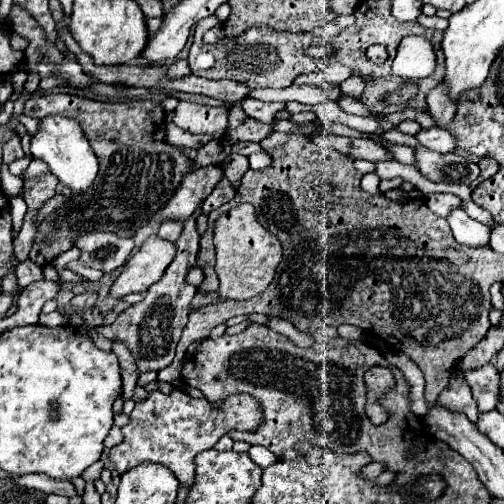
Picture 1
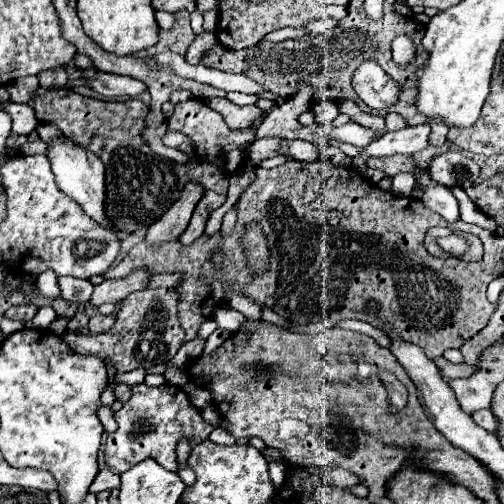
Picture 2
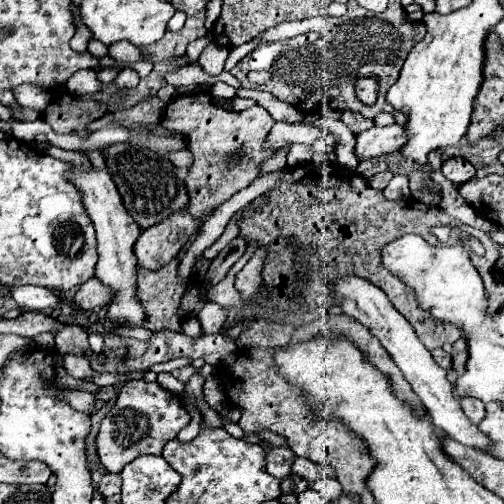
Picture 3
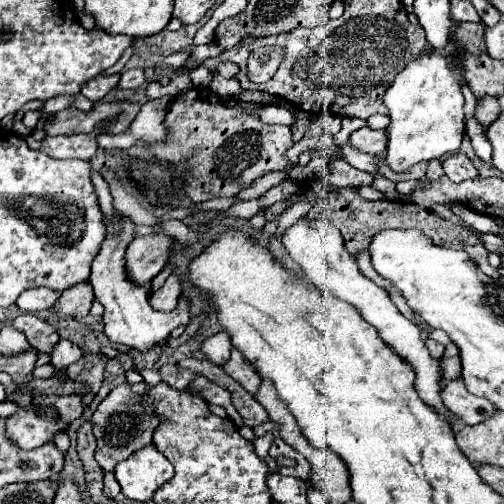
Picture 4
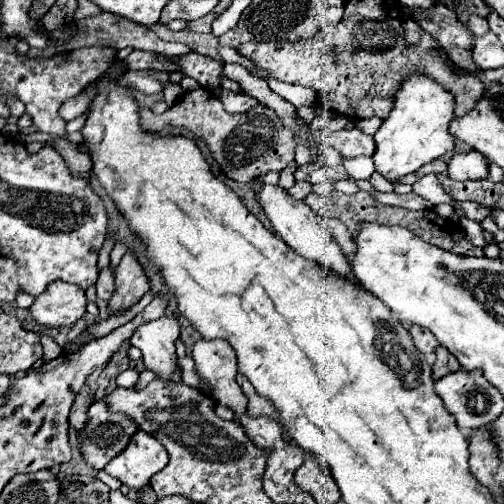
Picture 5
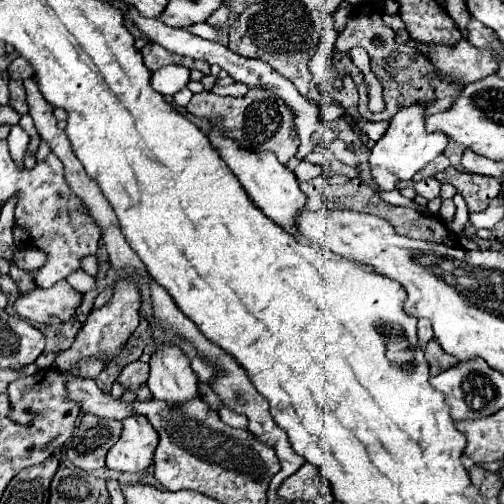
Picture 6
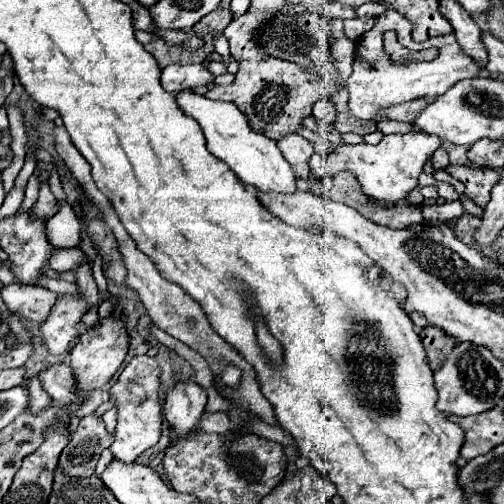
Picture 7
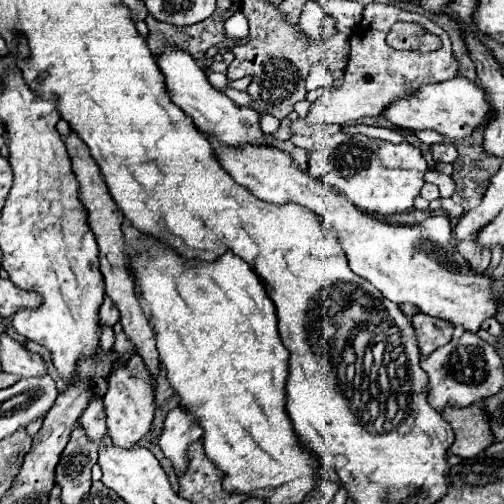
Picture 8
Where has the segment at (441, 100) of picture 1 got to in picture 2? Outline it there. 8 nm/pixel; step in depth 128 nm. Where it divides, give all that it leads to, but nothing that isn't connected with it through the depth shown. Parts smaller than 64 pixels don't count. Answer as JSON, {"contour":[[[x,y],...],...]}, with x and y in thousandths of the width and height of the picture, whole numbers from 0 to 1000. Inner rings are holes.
{"contour":[[[865,238],[865,246],[853,246],[857,250],[857,278],[853,286],[873,294],[881,282],[885,282],[885,266],[889,266],[889,246],[873,246],[873,238]]]}

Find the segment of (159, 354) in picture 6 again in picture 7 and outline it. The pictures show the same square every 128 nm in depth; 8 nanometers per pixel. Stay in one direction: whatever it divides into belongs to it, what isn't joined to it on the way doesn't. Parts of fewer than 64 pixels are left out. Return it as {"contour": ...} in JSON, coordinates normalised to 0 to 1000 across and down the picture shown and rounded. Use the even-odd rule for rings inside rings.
{"contour":[[[353,758],[345,770],[329,778],[325,798],[325,829],[341,849],[349,849],[349,865],[369,865],[397,833],[409,806],[409,774],[373,758]]]}

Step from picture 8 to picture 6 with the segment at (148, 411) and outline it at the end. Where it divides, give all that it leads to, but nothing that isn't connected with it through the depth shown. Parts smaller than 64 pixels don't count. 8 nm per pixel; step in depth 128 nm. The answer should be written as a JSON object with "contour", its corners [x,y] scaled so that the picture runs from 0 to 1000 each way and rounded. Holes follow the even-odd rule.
{"contour":[[[266,718],[266,722],[254,722],[242,742],[234,746],[234,758],[242,758],[250,770],[266,774],[274,782],[274,794],[298,794],[302,782],[290,766],[290,750],[294,750],[294,738],[298,738],[298,726],[286,722],[286,718]],[[286,825],[250,829],[238,873],[214,897],[210,925],[234,937],[274,940],[306,921],[310,885],[313,861]]]}

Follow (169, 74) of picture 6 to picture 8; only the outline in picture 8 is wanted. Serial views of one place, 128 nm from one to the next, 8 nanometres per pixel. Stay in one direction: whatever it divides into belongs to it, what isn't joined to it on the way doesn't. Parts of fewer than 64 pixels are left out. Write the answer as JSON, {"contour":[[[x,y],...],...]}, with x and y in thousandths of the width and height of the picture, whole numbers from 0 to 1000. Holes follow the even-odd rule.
{"contour":[[[397,123],[397,135],[405,135],[405,147],[413,151],[413,163],[417,163],[425,175],[433,175],[433,179],[452,175],[452,155],[448,155],[444,147],[421,143],[421,139],[417,139],[417,131],[413,131],[413,127],[405,127],[405,123]]]}

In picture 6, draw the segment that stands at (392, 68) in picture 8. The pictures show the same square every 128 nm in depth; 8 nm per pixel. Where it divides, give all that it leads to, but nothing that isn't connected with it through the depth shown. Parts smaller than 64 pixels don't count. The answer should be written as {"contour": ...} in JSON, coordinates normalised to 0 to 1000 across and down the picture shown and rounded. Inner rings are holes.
{"contour":[[[917,75],[905,91],[889,95],[881,87],[857,95],[857,127],[873,143],[877,155],[913,159],[917,167],[948,163],[972,147],[984,147],[992,119],[984,119],[984,103],[968,103],[937,91],[925,75]]]}

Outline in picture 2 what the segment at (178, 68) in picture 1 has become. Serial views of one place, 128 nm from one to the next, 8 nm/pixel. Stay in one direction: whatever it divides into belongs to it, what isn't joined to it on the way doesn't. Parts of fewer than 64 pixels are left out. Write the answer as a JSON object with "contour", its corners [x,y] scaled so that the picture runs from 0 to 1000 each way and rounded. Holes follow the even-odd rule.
{"contour":[[[401,63],[401,67],[389,71],[389,79],[377,87],[377,95],[373,95],[373,103],[369,103],[369,123],[373,123],[373,127],[397,127],[405,103],[409,103],[413,95],[421,95],[429,83],[433,83],[433,79],[429,79],[425,63]]]}

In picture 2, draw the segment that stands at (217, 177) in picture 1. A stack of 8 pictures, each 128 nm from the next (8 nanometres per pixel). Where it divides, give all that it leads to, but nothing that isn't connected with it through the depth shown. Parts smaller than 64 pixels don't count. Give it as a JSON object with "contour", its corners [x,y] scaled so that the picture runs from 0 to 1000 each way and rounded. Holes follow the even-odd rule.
{"contour":[[[373,361],[365,369],[357,397],[349,397],[349,405],[341,405],[341,413],[310,444],[298,448],[290,480],[294,484],[321,484],[321,480],[337,480],[337,476],[353,476],[353,468],[369,456],[377,429],[381,429],[389,405],[397,401],[401,385],[405,385],[401,365]]]}

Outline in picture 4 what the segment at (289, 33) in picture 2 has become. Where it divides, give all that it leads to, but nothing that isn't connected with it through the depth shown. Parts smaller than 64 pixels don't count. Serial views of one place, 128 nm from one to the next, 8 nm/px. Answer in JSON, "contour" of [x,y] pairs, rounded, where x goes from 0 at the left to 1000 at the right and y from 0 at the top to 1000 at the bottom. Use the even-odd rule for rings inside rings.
{"contour":[[[397,131],[397,135],[389,135],[389,139],[377,143],[377,155],[381,155],[385,171],[413,175],[417,163],[421,163],[421,155],[425,155],[425,139],[417,139],[417,135],[409,135],[409,131]]]}

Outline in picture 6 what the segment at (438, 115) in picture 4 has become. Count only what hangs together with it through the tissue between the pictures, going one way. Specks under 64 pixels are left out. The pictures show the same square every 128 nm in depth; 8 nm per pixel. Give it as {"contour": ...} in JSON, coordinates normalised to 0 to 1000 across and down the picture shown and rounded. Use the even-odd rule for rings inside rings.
{"contour":[[[817,206],[798,214],[778,238],[766,266],[734,298],[734,341],[742,361],[762,377],[782,377],[782,365],[794,357],[786,345],[806,345],[810,357],[837,337],[853,317],[877,306],[889,290],[889,270],[881,262],[845,258],[845,214],[849,206]]]}

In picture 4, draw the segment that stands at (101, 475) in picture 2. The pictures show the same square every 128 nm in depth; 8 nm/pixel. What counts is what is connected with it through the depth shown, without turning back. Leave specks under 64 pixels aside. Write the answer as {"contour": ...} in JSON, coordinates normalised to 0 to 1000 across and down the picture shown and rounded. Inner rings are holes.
{"contour":[[[210,937],[206,940],[206,980],[214,988],[226,988],[230,980],[238,980],[238,960],[234,952],[226,948],[226,937]]]}

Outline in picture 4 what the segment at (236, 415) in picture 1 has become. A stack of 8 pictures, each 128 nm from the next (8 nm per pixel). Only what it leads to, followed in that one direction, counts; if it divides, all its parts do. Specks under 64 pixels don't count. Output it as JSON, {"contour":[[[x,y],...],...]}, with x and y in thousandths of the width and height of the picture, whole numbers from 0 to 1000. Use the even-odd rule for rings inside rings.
{"contour":[[[278,758],[278,762],[238,762],[234,770],[226,770],[214,790],[194,806],[194,813],[183,825],[183,853],[194,877],[190,889],[190,913],[194,921],[222,937],[230,929],[234,917],[250,913],[254,905],[262,905],[270,893],[298,885],[302,881],[302,861],[313,849],[313,825],[310,817],[302,817],[302,806],[286,806],[282,802],[282,778],[298,778],[298,762]]]}

